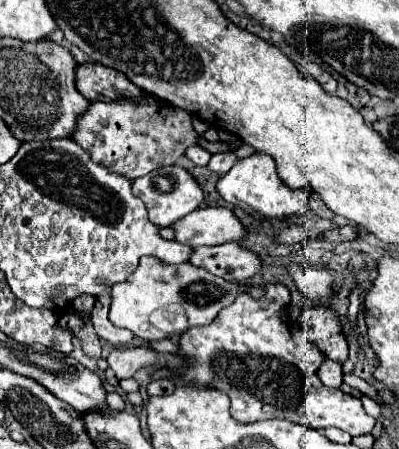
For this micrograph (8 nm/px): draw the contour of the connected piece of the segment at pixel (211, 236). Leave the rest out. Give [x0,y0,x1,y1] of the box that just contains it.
[175,206,245,246]

